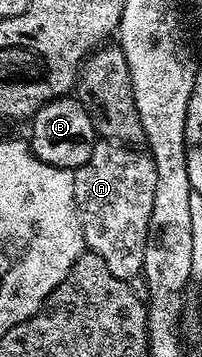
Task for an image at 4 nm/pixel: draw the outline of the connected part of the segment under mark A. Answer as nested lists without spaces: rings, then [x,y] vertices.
[[[97,141],[86,164],[74,170],[76,215],[84,233],[84,245],[106,260],[106,268],[125,280],[139,279],[144,269],[146,232],[154,209],[156,169],[151,154],[128,144]]]

